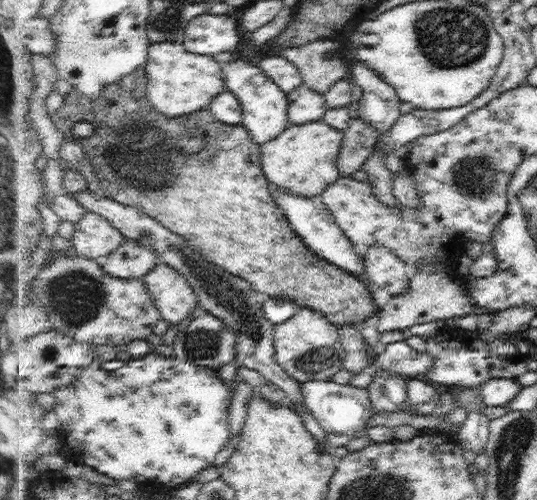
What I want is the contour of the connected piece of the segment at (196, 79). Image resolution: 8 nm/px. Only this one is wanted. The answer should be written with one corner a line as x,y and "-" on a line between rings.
177,39
154,43
150,53
149,98
152,98
154,106
158,106
168,116
182,116
196,110
209,109
218,95
229,90
225,80
224,64
214,60
212,55
195,54
187,50
183,41

